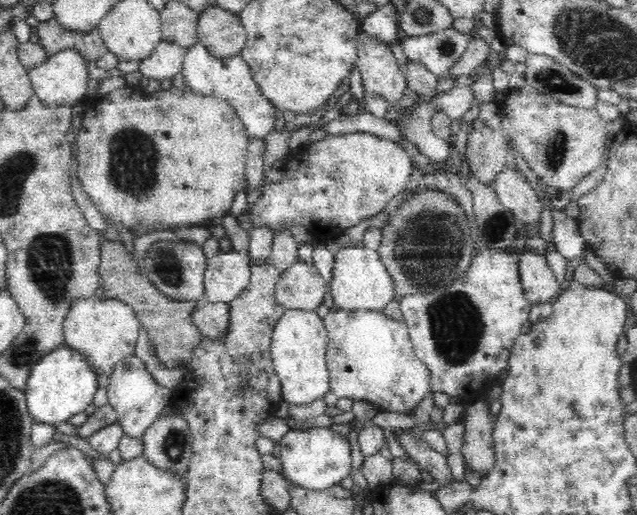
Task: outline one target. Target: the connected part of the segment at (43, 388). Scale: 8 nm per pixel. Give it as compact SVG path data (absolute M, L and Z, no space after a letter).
M63 344L40 358L33 366L24 393L33 420L54 425L57 422L68 422L73 415L83 411L90 411L93 396L99 387L99 379L93 367L87 363L85 355Z

